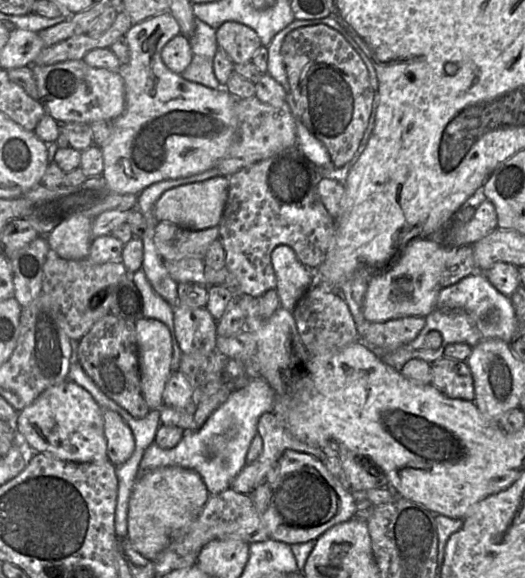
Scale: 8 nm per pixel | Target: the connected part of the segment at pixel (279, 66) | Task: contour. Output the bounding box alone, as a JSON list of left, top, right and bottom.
[267,20,317,91]

